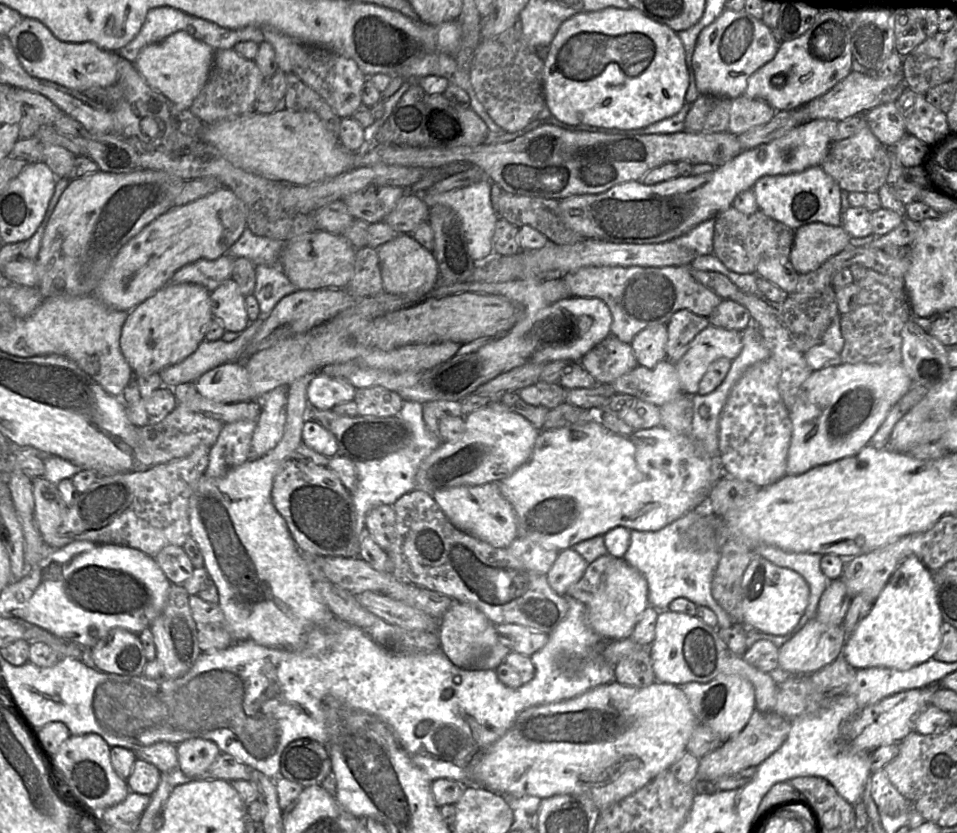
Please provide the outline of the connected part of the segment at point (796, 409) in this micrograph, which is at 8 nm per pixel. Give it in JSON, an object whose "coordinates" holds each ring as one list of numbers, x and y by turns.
{"coordinates":[[839,364,813,371,800,386,789,411,792,436,788,450,786,475,800,475,817,466,852,456,870,440,889,410,914,384,902,364]]}

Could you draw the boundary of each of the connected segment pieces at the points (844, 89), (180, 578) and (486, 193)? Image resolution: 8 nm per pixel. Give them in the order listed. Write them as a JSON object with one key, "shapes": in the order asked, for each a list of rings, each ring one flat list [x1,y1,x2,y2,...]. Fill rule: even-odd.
{"shapes":[[[903,70,897,71,893,75,873,77,864,73,851,71,844,79,838,82,829,91,818,96,806,104,804,107,809,112,809,119,834,119,844,120,848,117,868,112,870,109,884,103,896,102,901,93,907,88]],[[168,545,154,559,172,584,183,585,193,574,194,566,183,547]],[[488,179,468,187,443,193,431,194,426,191,411,192,410,189,409,192,415,193,430,209,436,205,444,205,453,209,461,220,470,256,473,260,479,260,494,254,492,250,492,238,496,223,500,217,491,203,492,184,494,183]]]}

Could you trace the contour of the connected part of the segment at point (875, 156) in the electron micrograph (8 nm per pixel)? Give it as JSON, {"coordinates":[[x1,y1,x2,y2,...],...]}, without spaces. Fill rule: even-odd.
{"coordinates":[[867,126,846,139,834,141,821,167,842,190,877,192,886,183,890,170,889,147,885,146]]}

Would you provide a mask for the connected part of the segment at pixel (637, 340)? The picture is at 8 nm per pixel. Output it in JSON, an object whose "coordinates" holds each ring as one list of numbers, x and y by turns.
{"coordinates":[[661,324,641,331,632,341,631,346,640,366,654,368,666,360,668,341,667,325]]}

